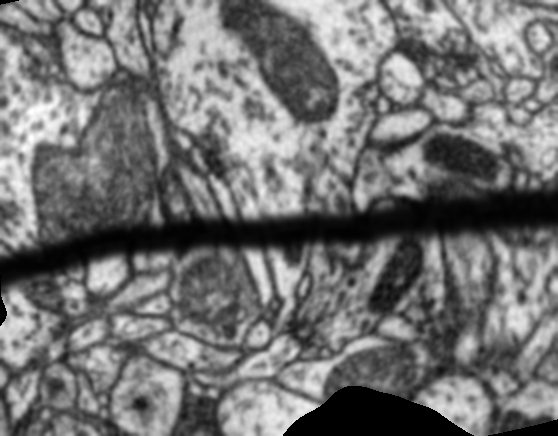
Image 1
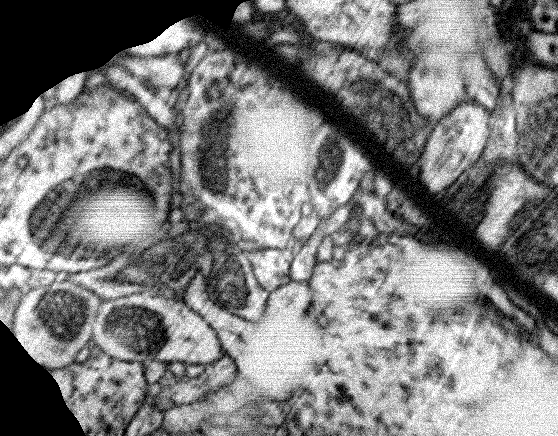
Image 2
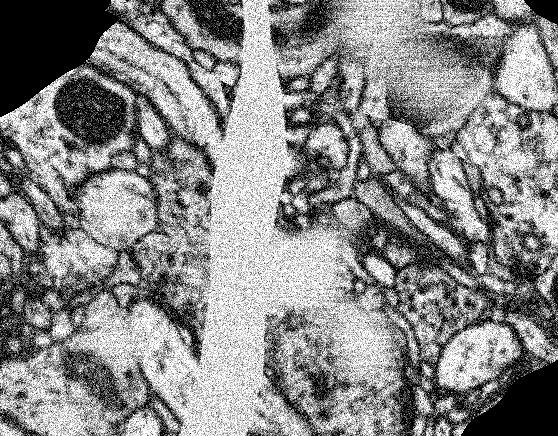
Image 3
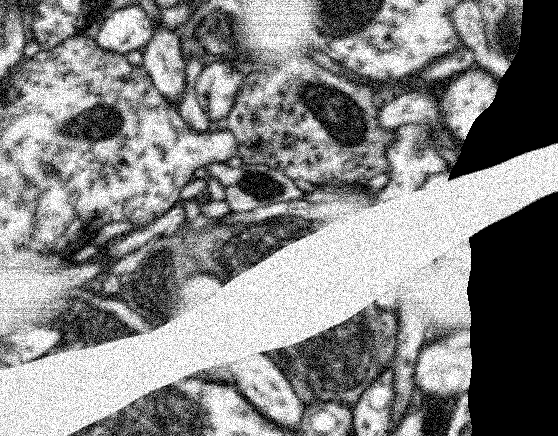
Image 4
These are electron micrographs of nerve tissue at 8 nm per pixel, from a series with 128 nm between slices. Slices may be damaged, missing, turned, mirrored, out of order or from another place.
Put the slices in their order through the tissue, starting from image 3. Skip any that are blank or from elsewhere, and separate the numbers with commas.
3, 2, 4, 1

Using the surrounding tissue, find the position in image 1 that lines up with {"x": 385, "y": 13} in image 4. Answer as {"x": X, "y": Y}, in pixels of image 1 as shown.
{"x": 511, "y": 264}

